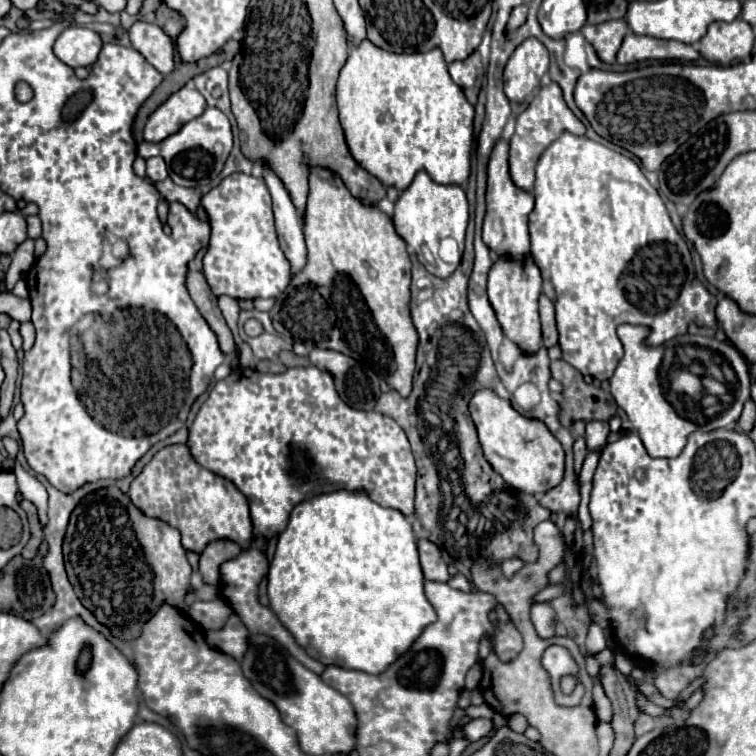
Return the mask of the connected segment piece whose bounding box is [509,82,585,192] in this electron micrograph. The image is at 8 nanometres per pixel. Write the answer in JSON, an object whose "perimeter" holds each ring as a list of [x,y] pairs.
{"perimeter":[[[551,82],[547,88],[541,88],[541,92],[533,98],[533,102],[529,104],[529,108],[517,116],[517,124],[515,124],[515,134],[509,140],[509,172],[511,172],[511,180],[515,182],[515,186],[519,186],[525,192],[533,192],[533,182],[535,182],[535,164],[539,160],[539,156],[543,154],[543,150],[557,140],[563,132],[571,132],[577,136],[585,134],[585,126],[581,124],[581,120],[567,108],[565,100],[563,100],[563,92],[559,88],[559,84]]]}

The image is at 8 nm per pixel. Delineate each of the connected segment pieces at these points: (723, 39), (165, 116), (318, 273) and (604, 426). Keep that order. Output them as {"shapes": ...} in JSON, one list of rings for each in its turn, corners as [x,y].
{"shapes":[[[[745,20],[713,22],[699,42],[699,52],[709,62],[729,66],[735,60],[749,58],[753,42],[753,28]]],[[[183,86],[149,116],[143,136],[147,142],[161,142],[167,136],[175,134],[179,128],[183,128],[189,120],[201,116],[205,108],[207,102],[201,92]]],[[[323,168],[311,170],[309,200],[303,220],[309,250],[307,266],[285,290],[285,302],[279,312],[281,324],[295,340],[301,340],[307,346],[337,350],[357,362],[375,364],[375,368],[379,368],[379,378],[385,380],[391,390],[407,398],[411,394],[419,336],[409,314],[411,260],[405,250],[405,240],[395,232],[387,214],[383,214],[377,206],[363,206],[351,196],[339,176]]],[[[597,420],[587,422],[585,442],[587,442],[589,450],[597,450],[597,448],[605,446],[607,444],[607,436],[609,436],[609,424],[607,422],[597,422]]]]}

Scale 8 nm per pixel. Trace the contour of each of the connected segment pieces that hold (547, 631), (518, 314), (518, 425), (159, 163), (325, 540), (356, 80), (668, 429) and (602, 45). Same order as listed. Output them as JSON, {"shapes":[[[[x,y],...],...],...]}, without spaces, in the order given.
{"shapes":[[[[541,602],[531,608],[531,620],[541,638],[555,636],[555,610],[551,602]]],[[[499,258],[489,272],[487,282],[489,302],[495,310],[495,318],[499,320],[505,338],[515,342],[521,352],[535,354],[541,348],[541,326],[539,326],[539,310],[537,300],[541,294],[541,272],[531,258],[525,262],[513,262],[509,258]]],[[[493,390],[475,392],[469,410],[477,426],[485,458],[511,488],[527,494],[545,494],[561,484],[565,470],[565,452],[559,440],[555,440],[555,436],[547,432],[543,422],[521,416],[511,408],[509,400],[503,400]]],[[[149,158],[147,160],[147,178],[151,182],[159,182],[167,178],[167,166],[163,158]]],[[[339,490],[339,492],[331,492],[331,494],[321,494],[321,496],[315,496],[311,500],[305,500],[299,506],[295,506],[295,514],[297,516],[293,516],[293,512],[291,512],[289,524],[287,524],[287,528],[281,532],[281,536],[277,540],[277,550],[275,550],[273,562],[269,566],[269,574],[267,574],[269,608],[277,614],[281,624],[293,634],[295,642],[311,658],[323,662],[325,666],[327,664],[335,664],[339,668],[361,670],[361,672],[367,672],[367,674],[381,674],[381,672],[385,672],[385,668],[389,664],[393,664],[403,652],[407,652],[411,648],[411,644],[419,638],[419,634],[425,630],[425,626],[435,622],[435,610],[429,604],[429,600],[425,598],[425,594],[423,594],[423,582],[425,580],[423,580],[423,572],[421,572],[421,566],[419,566],[417,542],[415,542],[413,528],[411,528],[409,520],[399,510],[391,510],[391,508],[379,506],[365,492],[347,492],[347,490]]],[[[367,38],[361,40],[361,44],[351,44],[337,82],[337,107],[351,156],[361,168],[379,178],[383,186],[393,186],[401,192],[419,170],[425,170],[437,184],[467,182],[475,110],[463,96],[463,90],[451,80],[439,48],[415,54],[395,54],[375,46]]],[[[621,324],[617,328],[617,336],[625,348],[623,358],[619,360],[619,366],[615,368],[615,374],[609,380],[609,390],[613,398],[617,400],[619,408],[627,414],[631,420],[633,428],[637,430],[645,450],[653,458],[675,458],[687,444],[687,436],[695,430],[715,430],[715,428],[727,428],[731,426],[737,418],[737,410],[725,410],[723,414],[717,410],[707,410],[703,414],[701,402],[691,400],[691,404],[685,404],[683,410],[677,410],[675,406],[669,404],[669,400],[663,394],[661,382],[659,382],[659,368],[663,362],[663,352],[665,348],[673,348],[678,345],[691,344],[689,334],[677,337],[664,344],[664,346],[647,346],[645,338],[649,334],[649,328],[645,326],[631,326],[631,324]]],[[[609,20],[607,24],[597,24],[597,26],[587,24],[581,28],[581,34],[595,48],[601,62],[613,64],[627,30],[629,28],[625,20]]]]}

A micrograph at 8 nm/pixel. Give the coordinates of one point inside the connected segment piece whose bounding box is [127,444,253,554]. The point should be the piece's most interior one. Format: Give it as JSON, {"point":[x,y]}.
{"point":[203,506]}

